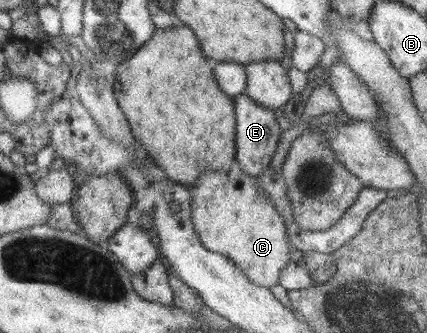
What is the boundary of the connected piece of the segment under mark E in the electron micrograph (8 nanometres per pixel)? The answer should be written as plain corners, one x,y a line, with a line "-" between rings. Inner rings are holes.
243,92
233,96
232,101
235,122
235,163
233,163
231,171
229,171
229,175
233,178
235,173
237,173
237,169
239,169
239,173
255,176
269,166
271,157
273,157
275,149
277,149
276,143
281,131
274,119
273,111
255,104
252,99
249,99

